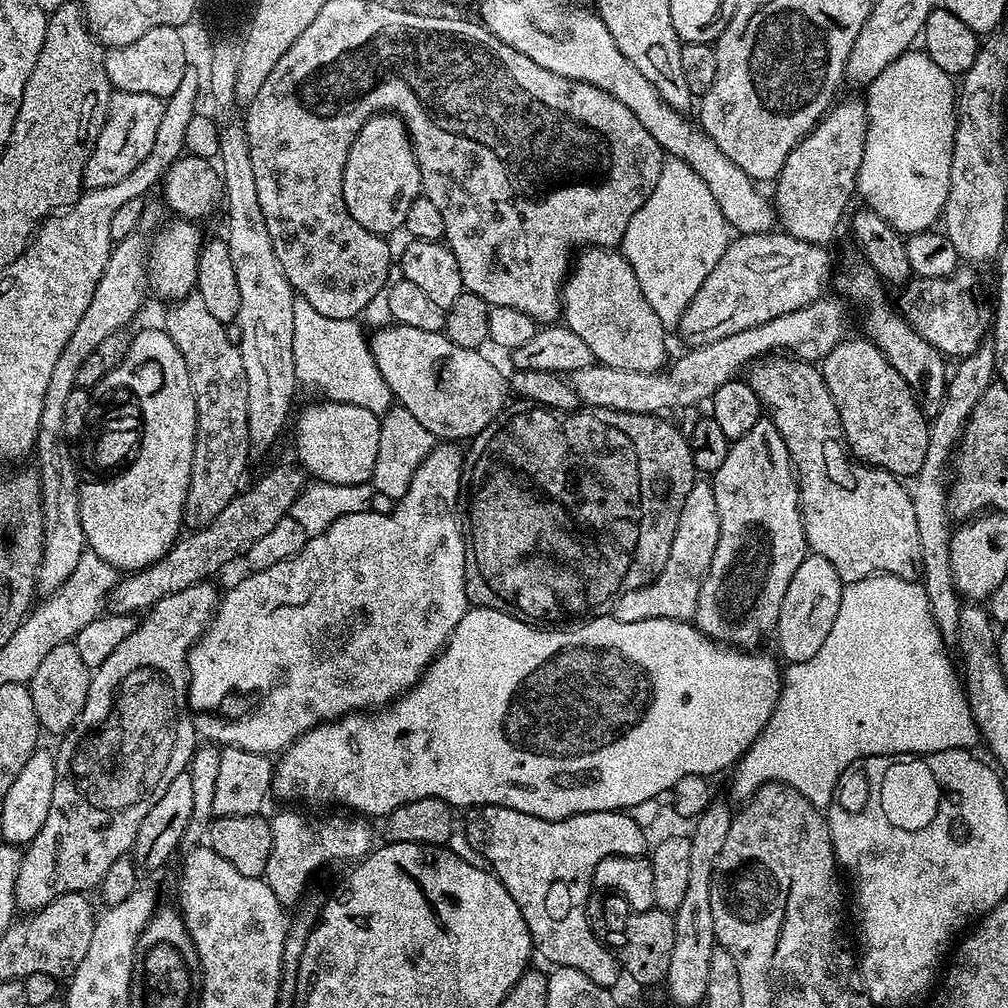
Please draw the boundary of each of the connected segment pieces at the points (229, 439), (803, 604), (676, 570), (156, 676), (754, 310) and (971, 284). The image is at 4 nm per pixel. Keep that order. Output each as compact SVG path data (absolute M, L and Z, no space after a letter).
M191 294L171 305L168 317L162 321L162 327L168 337L178 346L190 374L192 393L196 403L196 441L194 458L190 470L190 486L184 503L183 527L188 530L205 528L241 491L240 479L244 476L244 467L248 464L250 449L248 446L248 391L246 390L246 370L242 366L242 354L237 344L230 342L227 327L210 315L202 298Z
M805 556L802 566L794 570L794 578L790 578L786 598L782 598L782 610L774 629L776 644L781 652L779 655L784 655L788 664L806 662L806 658L814 658L814 654L818 654L822 642L826 642L834 627L834 618L838 618L843 589L844 584L838 578L838 570L834 570L834 566L830 566L830 562L826 562L826 558L821 556Z
M697 479L678 518L678 530L674 530L674 542L670 542L670 558L662 566L662 574L638 590L630 590L618 598L610 615L618 622L642 622L646 618L670 618L691 621L698 606L700 581L708 572L718 546L718 510L714 506L714 490L707 479Z
M212 582L195 584L186 590L178 590L178 594L170 594L170 598L162 598L153 608L147 609L143 613L142 619L137 623L134 634L126 638L126 642L118 645L118 650L102 662L102 666L94 669L92 681L90 682L90 694L86 694L86 706L82 706L82 714L74 722L74 726L64 733L59 741L60 749L55 749L56 777L54 778L54 799L50 801L50 810L46 814L46 822L42 822L42 830L23 849L18 866L18 878L16 879L16 907L21 913L31 914L40 908L45 908L50 902L54 902L56 897L62 894L74 894L75 892L91 893L99 885L100 879L118 862L118 858L129 855L132 845L136 843L138 826L142 826L142 818L150 814L150 806L166 794L166 786L178 778L192 761L192 756L198 747L198 737L196 734L196 722L193 713L188 707L188 651L192 645L199 640L212 613L215 612L218 603L218 591Z
M773 230L762 234L740 234L729 239L726 254L718 258L718 266L710 270L706 282L694 294L690 306L682 314L678 325L680 336L685 345L697 348L710 342L718 342L718 338L730 338L730 334L738 334L738 330L750 330L750 326L762 326L762 322L770 322L770 318L782 318L782 314L794 314L794 310L802 310L825 295L824 287L829 287L834 276L832 256L823 244L802 242L789 236L783 230Z
M961 267L946 278L909 279L903 285L898 311L912 329L945 357L963 358L974 354L990 332L990 308L980 304L980 280L973 269Z

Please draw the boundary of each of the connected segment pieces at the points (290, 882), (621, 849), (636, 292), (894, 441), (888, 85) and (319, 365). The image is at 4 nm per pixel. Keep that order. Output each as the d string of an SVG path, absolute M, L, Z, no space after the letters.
M280 812L276 817L274 815L271 817L272 849L270 862L266 862L266 870L262 878L268 883L270 890L274 890L281 904L291 906L303 894L308 879L319 868L324 868L327 864L336 864L339 860L359 862L372 851L374 841L372 841L372 828L368 825L371 823L364 818L353 818L348 814L340 815L344 816L307 816L304 812Z
M482 804L471 809L467 816L464 836L478 855L489 860L490 871L498 877L502 886L506 886L506 890L510 890L510 898L518 902L518 910L522 910L522 918L526 918L526 926L532 935L533 949L539 955L541 952L549 960L549 965L582 970L586 978L598 982L598 986L603 988L616 986L622 977L620 961L615 951L592 933L592 924L588 921L588 902L594 892L592 879L598 862L608 856L644 856L650 848L646 829L634 822L624 810L579 812L577 816L567 816L565 820L547 820L502 806Z
M588 246L575 257L574 267L562 289L562 320L586 346L590 346L593 357L608 368L654 372L663 369L669 359L668 348L664 345L666 326L658 314L654 314L650 302L646 302L646 294L642 294L642 286L638 286L638 278L623 251Z
M848 338L836 344L822 361L824 381L838 406L848 450L857 461L870 464L873 468L885 468L901 478L915 478L918 470L922 470L922 458L926 458L929 421L910 386L906 386L906 378L902 378L902 374L898 374L898 370L886 362L882 350L878 350L878 346L874 346L871 340L859 339Z
M909 50L903 52L878 78L874 78L872 83L867 85L866 103L868 105L868 129L866 130L866 146L862 150L862 166L858 170L858 182L856 191L859 199L864 199L863 203L872 211L876 212L891 228L901 234L911 234L914 232L927 232L933 227L932 224L941 219L946 198L950 194L950 162L952 161L952 151L954 150L954 134L956 133L956 97L958 95L957 85L953 77L946 74L946 70L941 70L923 50Z
M296 296L293 307L295 378L301 385L314 386L324 392L323 397L327 401L360 406L360 408L366 408L370 412L382 416L393 407L394 397L392 391L386 386L377 363L374 362L371 343L366 332L364 336L359 325L361 326L361 323L356 320L326 318L325 315L319 314L310 302Z

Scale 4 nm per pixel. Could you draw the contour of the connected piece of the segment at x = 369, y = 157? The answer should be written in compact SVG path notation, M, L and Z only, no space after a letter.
M380 112L369 117L350 146L342 174L342 194L346 210L358 226L387 237L388 232L400 232L410 206L422 194L420 165L412 149L408 127L399 116Z

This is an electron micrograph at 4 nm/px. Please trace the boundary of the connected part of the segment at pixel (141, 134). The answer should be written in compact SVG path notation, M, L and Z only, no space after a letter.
M113 91L108 103L108 117L104 120L94 150L86 162L85 189L114 186L114 182L126 178L126 174L130 174L130 170L134 170L134 166L138 166L138 162L150 154L163 109L164 100L154 94Z

